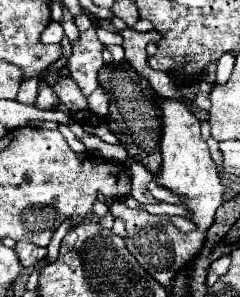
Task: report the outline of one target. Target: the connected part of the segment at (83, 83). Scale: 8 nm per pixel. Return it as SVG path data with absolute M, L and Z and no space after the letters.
M91 27L89 31L81 33L81 37L73 45L73 53L67 61L71 79L83 89L85 95L93 93L99 87L97 75L99 75L99 69L103 67L101 51L103 51L103 45L97 39L95 27Z

